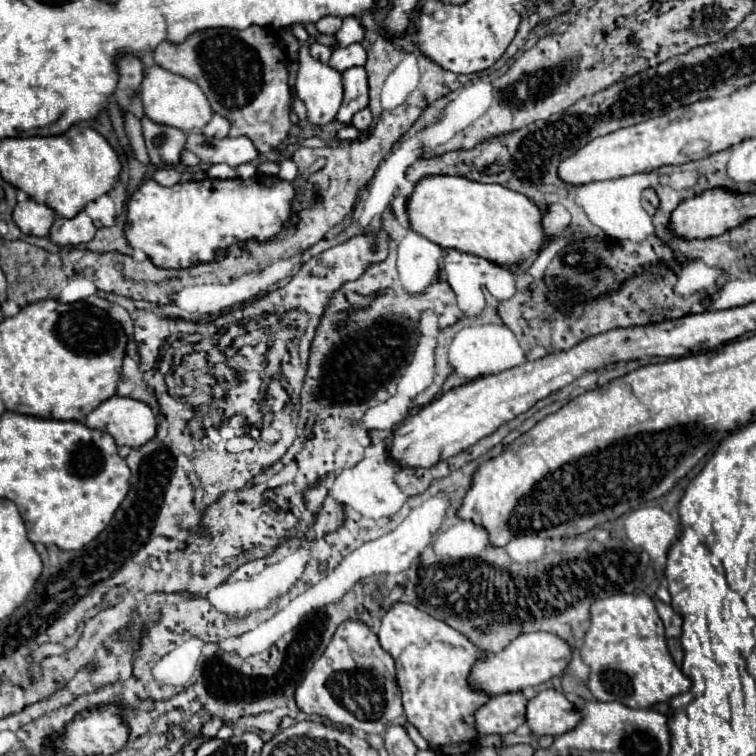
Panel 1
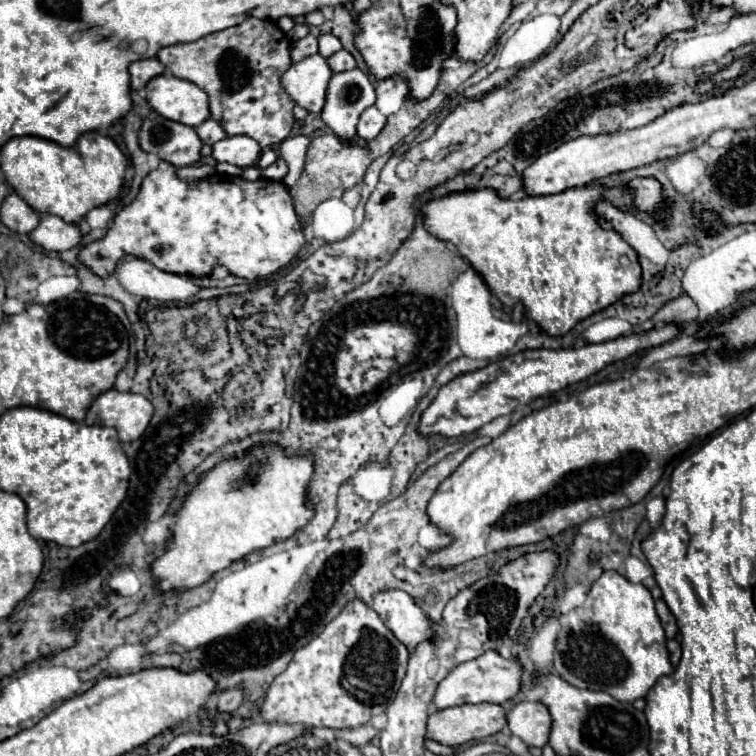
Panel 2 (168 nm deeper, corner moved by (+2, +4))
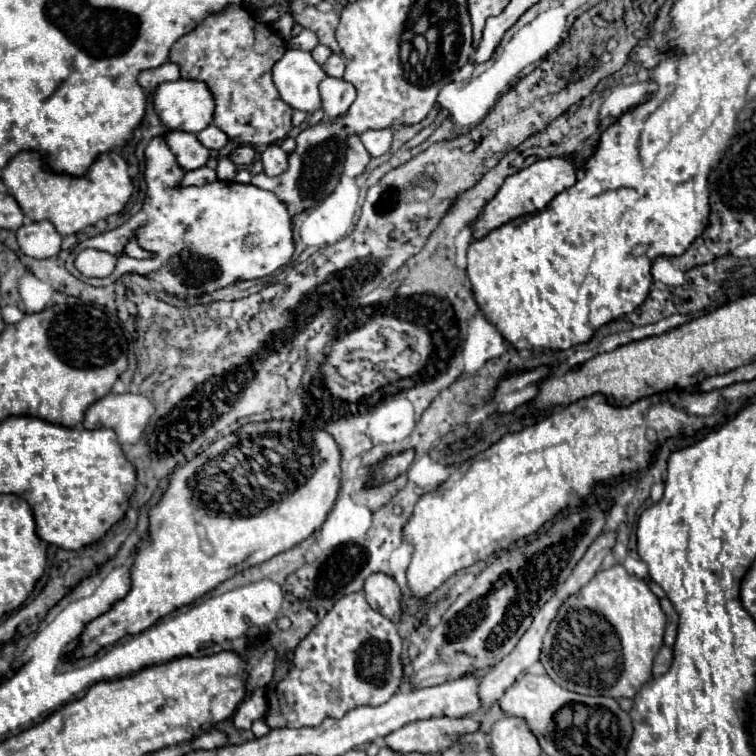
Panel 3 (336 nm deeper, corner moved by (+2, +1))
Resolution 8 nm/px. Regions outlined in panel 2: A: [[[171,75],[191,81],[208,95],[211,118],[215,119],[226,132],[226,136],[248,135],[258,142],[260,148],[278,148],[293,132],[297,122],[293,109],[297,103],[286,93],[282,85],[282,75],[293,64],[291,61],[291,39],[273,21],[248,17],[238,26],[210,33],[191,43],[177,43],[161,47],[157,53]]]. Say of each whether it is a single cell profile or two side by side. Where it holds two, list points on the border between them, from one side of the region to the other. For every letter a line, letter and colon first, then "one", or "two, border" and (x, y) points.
A: one

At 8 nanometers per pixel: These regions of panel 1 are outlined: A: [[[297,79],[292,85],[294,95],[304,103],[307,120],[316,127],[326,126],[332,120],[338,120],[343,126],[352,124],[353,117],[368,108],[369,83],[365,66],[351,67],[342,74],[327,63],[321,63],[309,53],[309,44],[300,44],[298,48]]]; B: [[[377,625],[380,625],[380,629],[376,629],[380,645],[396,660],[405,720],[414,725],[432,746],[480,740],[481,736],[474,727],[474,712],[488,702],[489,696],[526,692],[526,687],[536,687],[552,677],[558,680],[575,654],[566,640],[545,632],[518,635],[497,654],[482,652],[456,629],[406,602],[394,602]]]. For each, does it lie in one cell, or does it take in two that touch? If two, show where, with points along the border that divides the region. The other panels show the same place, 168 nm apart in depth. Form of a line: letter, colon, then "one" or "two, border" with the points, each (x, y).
A: two, border (341, 74), (342, 99), (335, 114), (335, 119)
B: two, border (482, 652), (480, 658), (469, 669), (466, 679), (474, 691), (484, 692), (488, 696)

